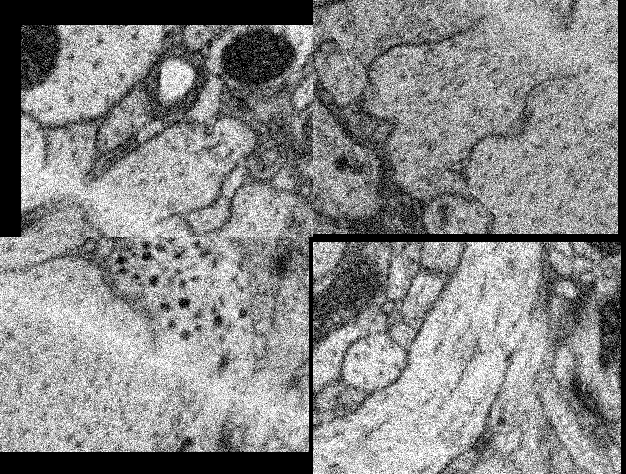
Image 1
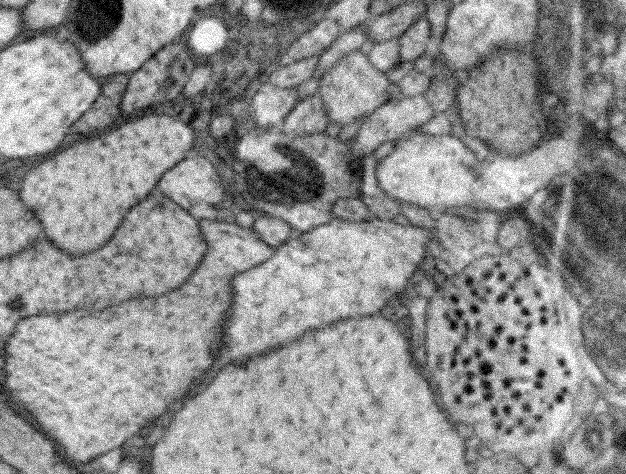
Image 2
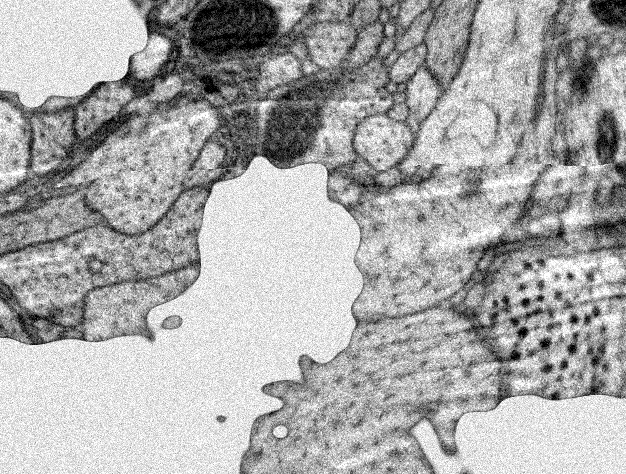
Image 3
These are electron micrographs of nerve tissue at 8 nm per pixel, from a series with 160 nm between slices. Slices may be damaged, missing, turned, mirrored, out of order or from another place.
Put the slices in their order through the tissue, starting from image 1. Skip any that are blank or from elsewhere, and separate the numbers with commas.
1, 3, 2

